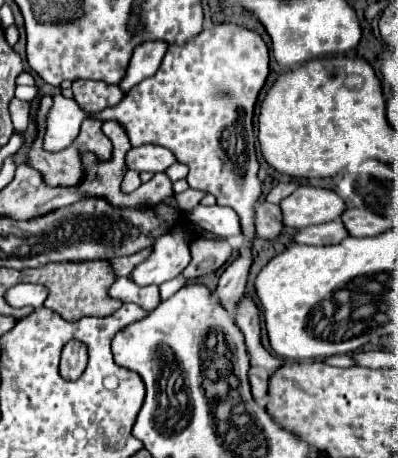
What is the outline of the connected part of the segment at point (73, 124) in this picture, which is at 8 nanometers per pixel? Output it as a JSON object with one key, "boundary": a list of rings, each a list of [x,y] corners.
{"boundary":[[[215,24],[209,30],[203,30],[199,36],[191,38],[187,44],[171,44],[167,48],[167,54],[159,66],[159,70],[139,82],[135,88],[131,88],[121,104],[107,108],[99,114],[87,114],[83,112],[73,98],[65,98],[61,94],[53,96],[53,106],[47,114],[47,128],[45,128],[45,138],[43,146],[47,152],[59,152],[69,148],[75,142],[75,136],[79,132],[81,122],[87,116],[99,118],[99,120],[117,120],[125,130],[131,140],[131,146],[137,148],[141,144],[157,144],[167,150],[171,150],[179,162],[189,166],[189,176],[187,182],[191,188],[211,192],[217,198],[219,206],[229,206],[239,214],[241,222],[241,232],[245,236],[243,246],[237,250],[237,258],[231,260],[225,270],[219,276],[217,284],[217,298],[219,302],[229,308],[229,312],[235,312],[235,304],[243,298],[249,268],[253,264],[253,238],[255,238],[255,210],[253,204],[263,192],[263,182],[257,178],[259,172],[259,160],[255,152],[255,134],[253,134],[253,114],[255,114],[255,104],[259,98],[261,88],[265,86],[269,76],[269,48],[261,40],[259,34],[253,30],[247,30],[237,24]]]}

